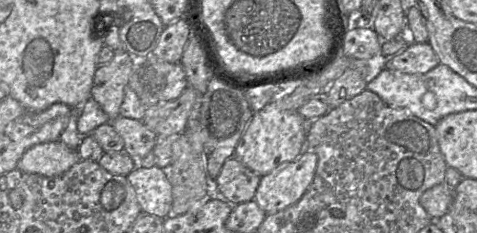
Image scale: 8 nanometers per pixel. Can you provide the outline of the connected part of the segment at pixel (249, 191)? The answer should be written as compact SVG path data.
M235 156L223 164L215 178L219 191L232 205L254 200L261 176Z

